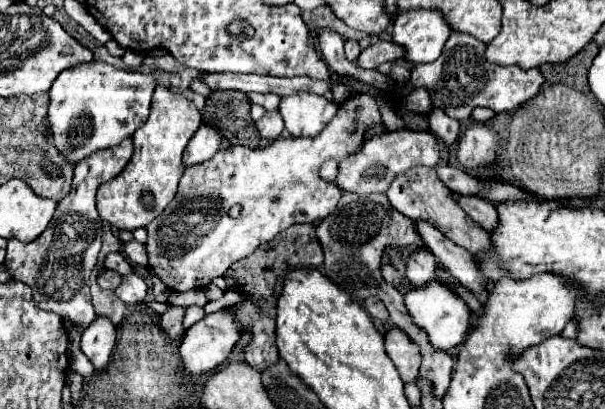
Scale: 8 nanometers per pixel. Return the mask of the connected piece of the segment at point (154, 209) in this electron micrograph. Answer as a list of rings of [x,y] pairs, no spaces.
[[[157,86],[153,92],[149,120],[133,134],[133,156],[129,164],[119,176],[101,184],[97,192],[99,216],[119,230],[147,226],[149,220],[159,216],[177,192],[179,178],[185,170],[181,154],[199,126],[201,114],[193,102],[169,92],[165,86]]]

